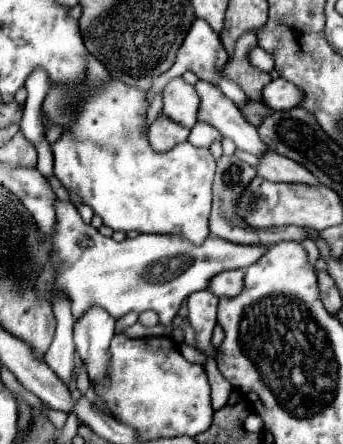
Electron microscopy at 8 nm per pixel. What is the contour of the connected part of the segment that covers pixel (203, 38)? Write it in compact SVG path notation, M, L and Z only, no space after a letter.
M194 20L194 24L190 26L190 32L186 34L186 40L182 42L182 48L178 50L178 56L176 56L176 62L174 62L174 66L170 68L170 72L165 72L164 74L153 78L152 87L147 92L148 103L151 103L153 97L159 92L162 91L165 87L166 83L170 78L176 78L176 76L182 76L186 70L190 70L190 72L194 72L200 80L206 80L206 82L212 82L212 84L218 84L218 88L238 106L238 108L244 108L246 104L248 104L248 98L244 96L244 92L242 92L242 88L234 88L234 82L232 80L226 80L226 78L220 78L220 70L222 70L222 66L226 64L226 60L228 60L228 54L226 54L226 50L224 50L224 46L222 46L222 42L220 42L220 36L210 28L210 24L206 24L206 20Z

